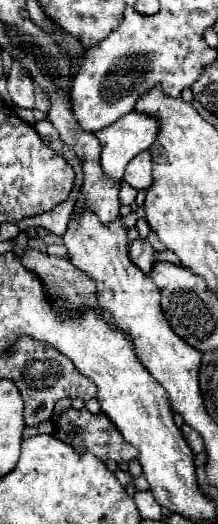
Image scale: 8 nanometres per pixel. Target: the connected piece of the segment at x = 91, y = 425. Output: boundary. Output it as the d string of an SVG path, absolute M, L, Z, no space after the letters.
M69 409L59 419L53 419L53 421L55 421L55 437L59 437L63 443L69 443L73 447L79 447L79 449L85 449L85 451L93 453L101 461L119 463L119 461L131 461L131 459L137 457L137 449L133 445L127 445L125 437L121 437L119 429L103 413L101 415L93 415L89 411Z

